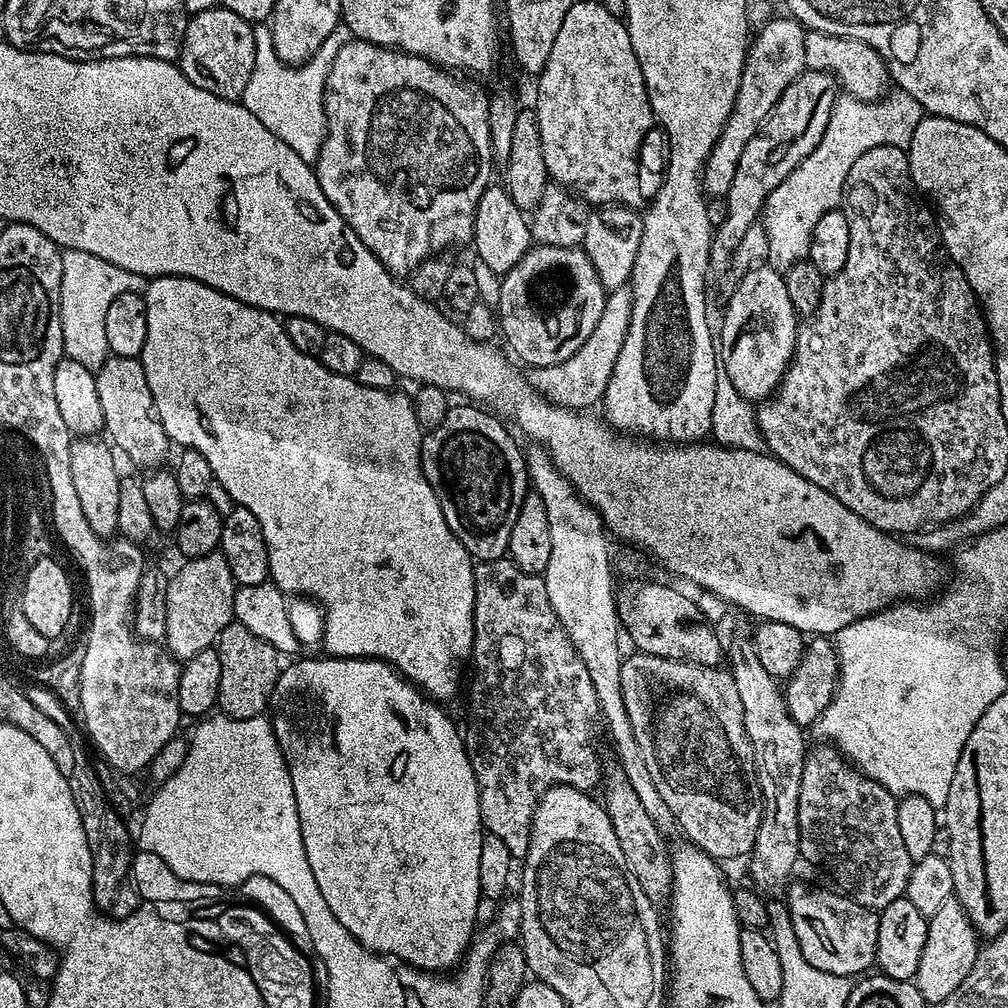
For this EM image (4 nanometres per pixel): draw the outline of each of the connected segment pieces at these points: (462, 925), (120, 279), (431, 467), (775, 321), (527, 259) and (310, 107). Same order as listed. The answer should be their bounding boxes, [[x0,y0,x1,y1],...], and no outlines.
[[270,658,485,974],[60,248,149,370],[420,403,530,562],[718,266,798,402],[498,244,564,370],[243,22,353,165]]

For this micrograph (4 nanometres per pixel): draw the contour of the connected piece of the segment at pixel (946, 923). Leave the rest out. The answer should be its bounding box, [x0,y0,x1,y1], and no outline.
[914,899,978,1006]

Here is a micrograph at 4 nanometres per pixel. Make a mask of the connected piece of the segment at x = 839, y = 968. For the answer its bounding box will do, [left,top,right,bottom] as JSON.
[786,892,880,978]

